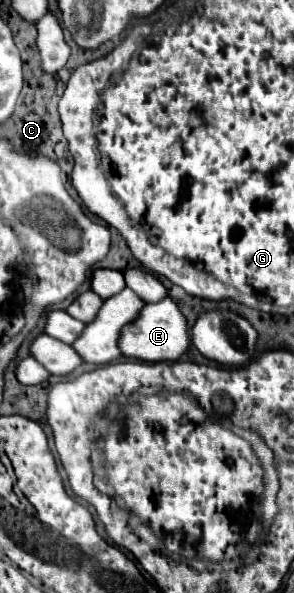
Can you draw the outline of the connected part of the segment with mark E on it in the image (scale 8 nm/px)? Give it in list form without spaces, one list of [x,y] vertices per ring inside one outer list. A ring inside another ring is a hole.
[[[167,296],[161,302],[147,302],[141,308],[141,314],[121,330],[121,338],[117,342],[121,346],[121,354],[127,358],[143,360],[143,362],[173,362],[179,360],[181,354],[189,346],[189,328],[187,320],[179,312],[177,304]]]

